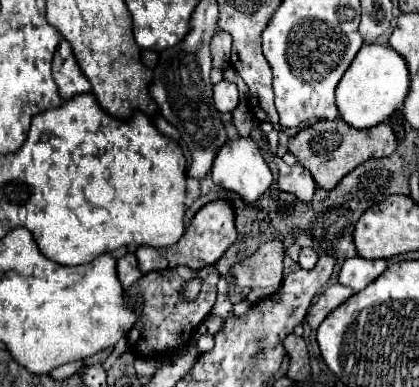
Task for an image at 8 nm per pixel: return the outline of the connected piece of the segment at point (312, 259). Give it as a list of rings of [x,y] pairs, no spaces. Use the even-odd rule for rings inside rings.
[[[301,249],[299,253],[299,265],[303,269],[313,269],[317,263],[317,253],[313,249]]]

